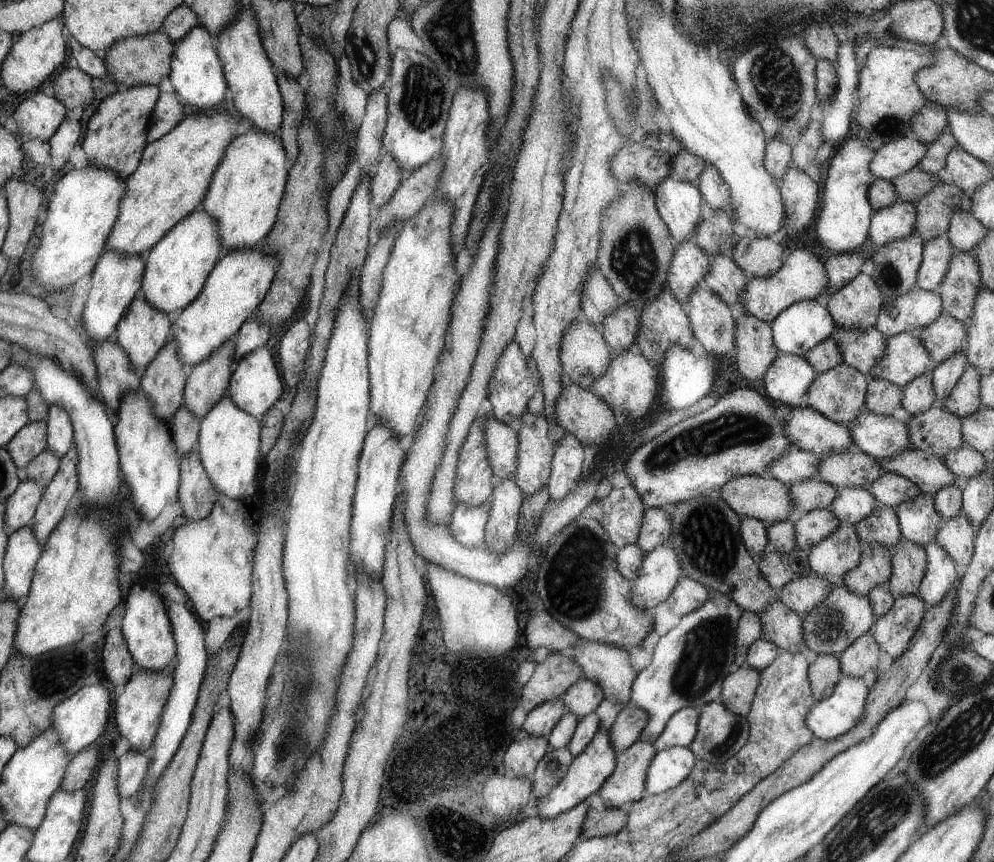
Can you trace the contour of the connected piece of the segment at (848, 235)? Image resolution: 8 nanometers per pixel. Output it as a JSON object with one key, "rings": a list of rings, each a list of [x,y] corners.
{"rings":[[[864,135],[862,138],[854,136],[844,142],[823,168],[823,200],[819,204],[819,216],[815,220],[814,232],[820,244],[834,252],[852,252],[862,246],[868,238],[871,218],[876,212],[869,194],[871,184],[878,178],[871,171],[871,162],[876,151],[870,149],[863,139]]]}

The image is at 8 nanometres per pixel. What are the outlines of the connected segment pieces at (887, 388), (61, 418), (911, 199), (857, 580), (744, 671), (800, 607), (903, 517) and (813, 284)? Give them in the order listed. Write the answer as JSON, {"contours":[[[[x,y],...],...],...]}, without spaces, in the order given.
{"contours":[[[[870,377],[865,408],[877,415],[891,416],[902,404],[903,388],[884,379]]],[[[50,405],[47,414],[47,448],[60,458],[75,444],[71,416],[66,407]]],[[[918,167],[897,176],[893,181],[897,190],[897,200],[903,203],[917,203],[941,183],[938,175],[928,174]]],[[[881,544],[864,546],[862,561],[844,577],[843,584],[864,597],[877,586],[887,586],[894,572],[891,557],[892,551]]],[[[743,664],[735,673],[728,674],[722,682],[721,699],[729,711],[742,718],[751,712],[751,702],[759,688],[762,673]]],[[[814,571],[789,582],[778,592],[778,600],[793,610],[801,619],[824,602],[835,586]]],[[[921,494],[911,501],[903,502],[897,506],[896,511],[904,538],[924,548],[935,540],[946,521],[935,509],[930,495]]],[[[796,249],[786,256],[785,263],[779,268],[776,274],[768,278],[750,277],[745,290],[740,295],[741,303],[747,308],[748,314],[763,320],[765,323],[771,323],[783,310],[786,310],[794,303],[802,301],[823,301],[824,292],[828,288],[829,280],[827,275],[827,267],[822,258],[813,254],[808,249]]]]}

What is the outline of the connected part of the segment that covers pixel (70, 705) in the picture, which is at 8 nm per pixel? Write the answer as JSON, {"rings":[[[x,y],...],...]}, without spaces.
{"rings":[[[92,684],[84,686],[78,693],[63,700],[56,705],[53,714],[54,724],[52,729],[58,731],[60,742],[67,747],[71,756],[78,754],[81,750],[98,743],[100,734],[104,732],[108,720],[110,720],[110,694],[104,684]]]}

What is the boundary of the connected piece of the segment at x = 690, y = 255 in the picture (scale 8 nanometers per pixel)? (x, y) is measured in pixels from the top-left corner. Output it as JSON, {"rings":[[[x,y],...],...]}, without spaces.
{"rings":[[[690,240],[676,246],[667,284],[682,304],[689,301],[698,285],[703,285],[704,278],[709,273],[709,260],[709,256]]]}

